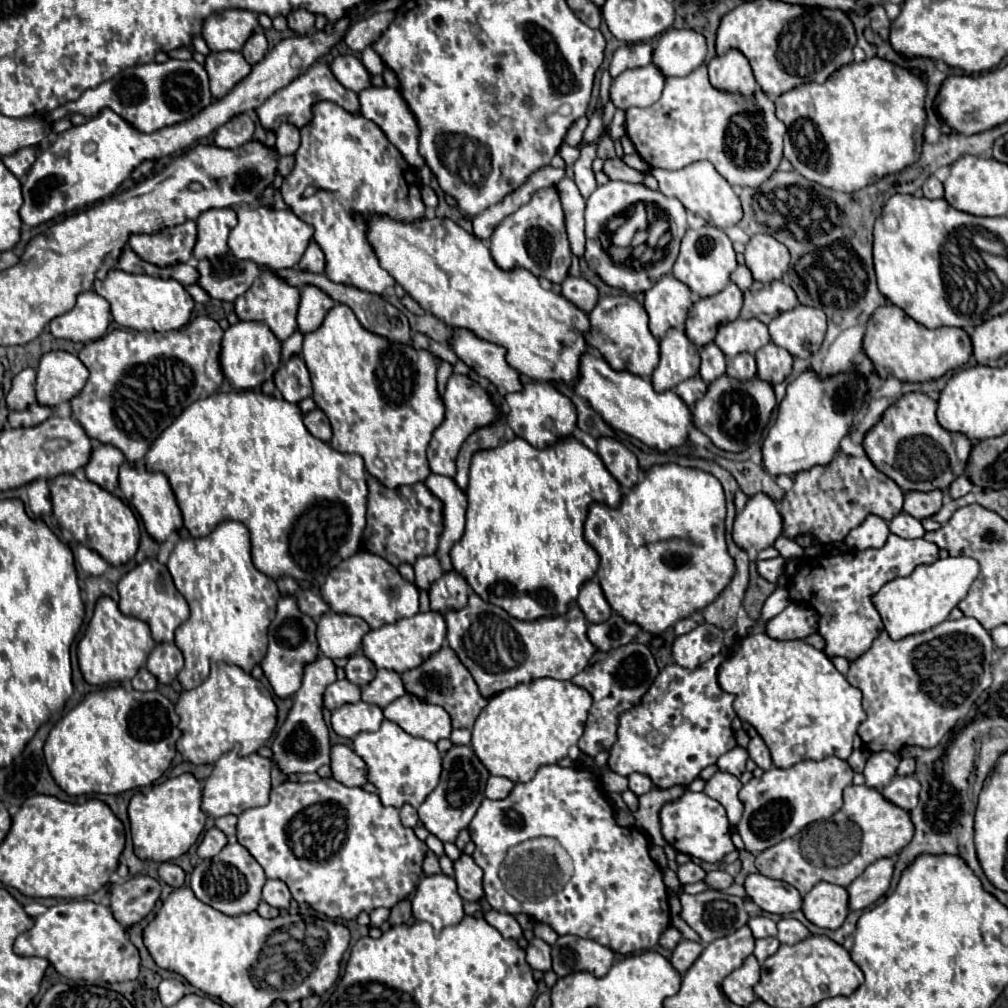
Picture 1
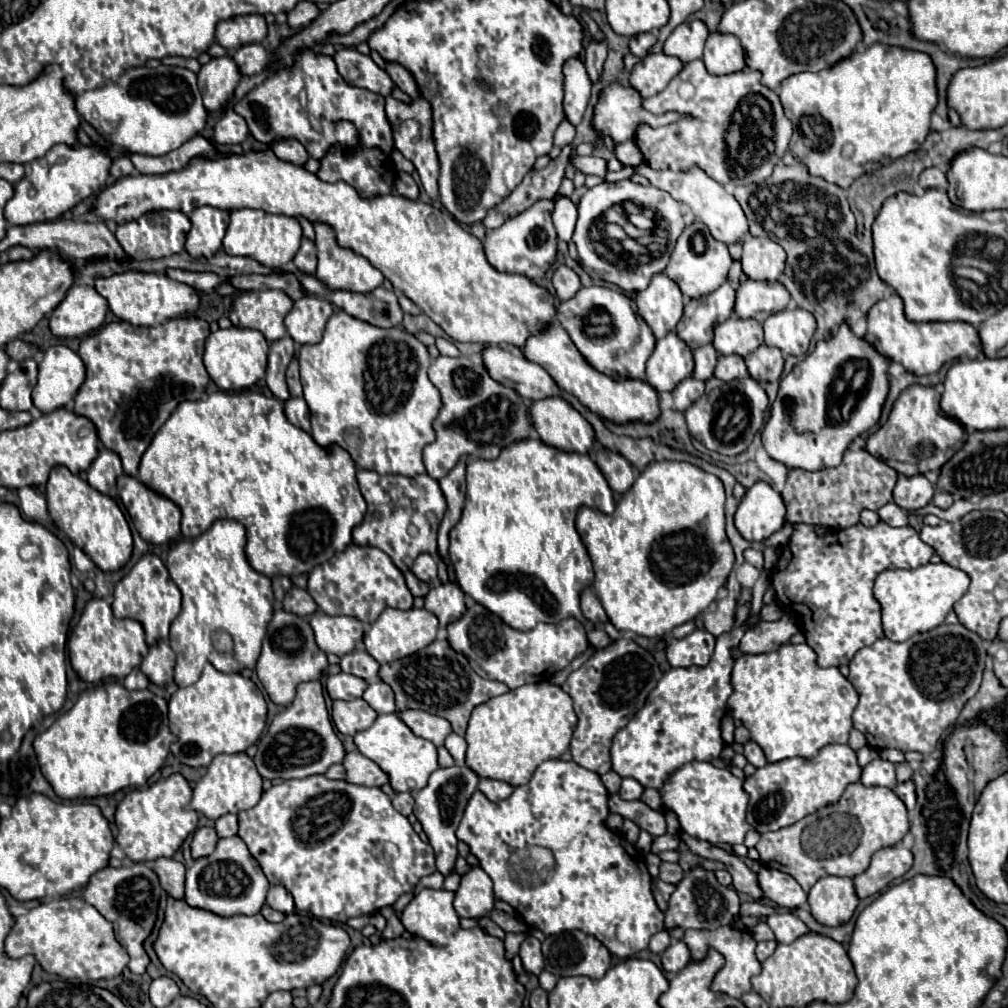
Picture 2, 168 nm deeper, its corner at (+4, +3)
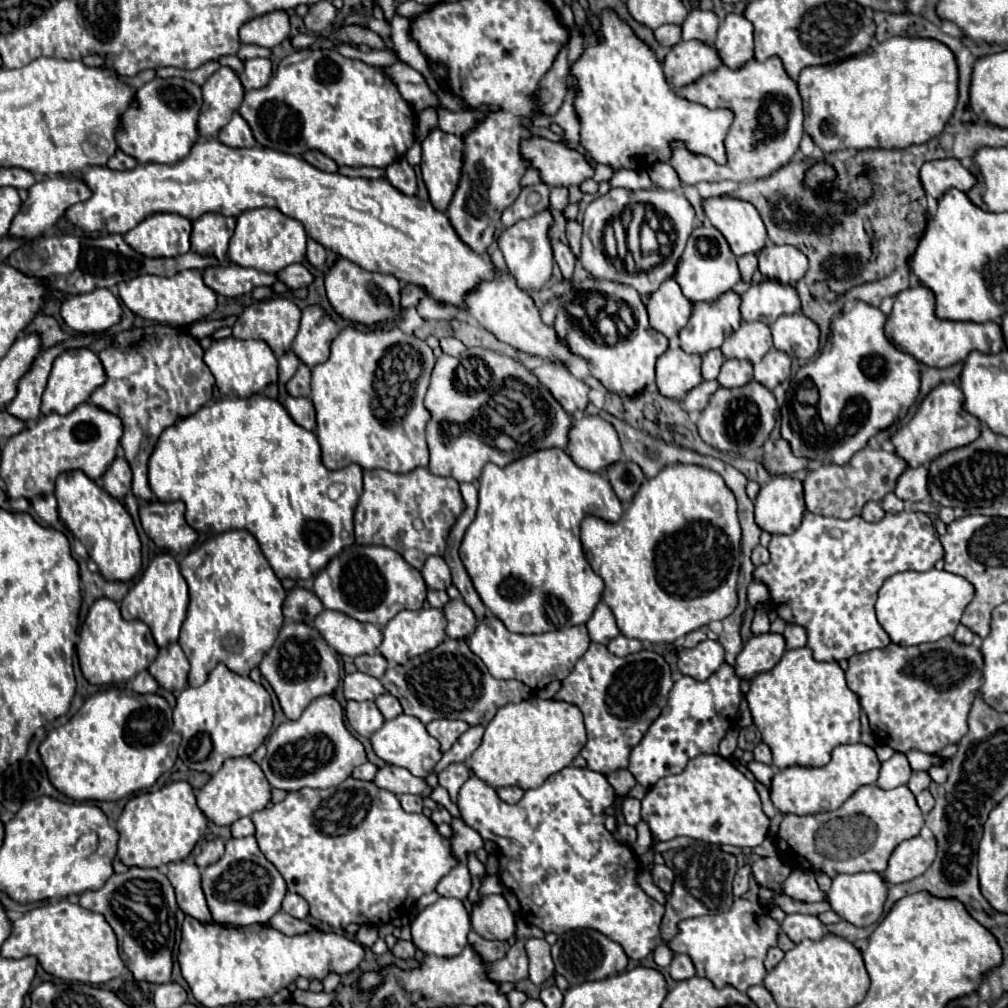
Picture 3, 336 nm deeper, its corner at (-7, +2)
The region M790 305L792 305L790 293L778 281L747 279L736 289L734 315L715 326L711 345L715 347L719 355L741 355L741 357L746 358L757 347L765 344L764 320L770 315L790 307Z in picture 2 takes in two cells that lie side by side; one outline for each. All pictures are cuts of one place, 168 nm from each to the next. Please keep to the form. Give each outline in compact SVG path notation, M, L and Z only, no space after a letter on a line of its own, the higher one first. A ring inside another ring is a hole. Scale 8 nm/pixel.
M747 279L736 289L733 314L739 319L756 319L763 324L770 315L790 305L790 293L778 281Z
M735 315L715 326L711 343L719 355L741 355L743 358L763 344L763 324L756 319L739 319Z

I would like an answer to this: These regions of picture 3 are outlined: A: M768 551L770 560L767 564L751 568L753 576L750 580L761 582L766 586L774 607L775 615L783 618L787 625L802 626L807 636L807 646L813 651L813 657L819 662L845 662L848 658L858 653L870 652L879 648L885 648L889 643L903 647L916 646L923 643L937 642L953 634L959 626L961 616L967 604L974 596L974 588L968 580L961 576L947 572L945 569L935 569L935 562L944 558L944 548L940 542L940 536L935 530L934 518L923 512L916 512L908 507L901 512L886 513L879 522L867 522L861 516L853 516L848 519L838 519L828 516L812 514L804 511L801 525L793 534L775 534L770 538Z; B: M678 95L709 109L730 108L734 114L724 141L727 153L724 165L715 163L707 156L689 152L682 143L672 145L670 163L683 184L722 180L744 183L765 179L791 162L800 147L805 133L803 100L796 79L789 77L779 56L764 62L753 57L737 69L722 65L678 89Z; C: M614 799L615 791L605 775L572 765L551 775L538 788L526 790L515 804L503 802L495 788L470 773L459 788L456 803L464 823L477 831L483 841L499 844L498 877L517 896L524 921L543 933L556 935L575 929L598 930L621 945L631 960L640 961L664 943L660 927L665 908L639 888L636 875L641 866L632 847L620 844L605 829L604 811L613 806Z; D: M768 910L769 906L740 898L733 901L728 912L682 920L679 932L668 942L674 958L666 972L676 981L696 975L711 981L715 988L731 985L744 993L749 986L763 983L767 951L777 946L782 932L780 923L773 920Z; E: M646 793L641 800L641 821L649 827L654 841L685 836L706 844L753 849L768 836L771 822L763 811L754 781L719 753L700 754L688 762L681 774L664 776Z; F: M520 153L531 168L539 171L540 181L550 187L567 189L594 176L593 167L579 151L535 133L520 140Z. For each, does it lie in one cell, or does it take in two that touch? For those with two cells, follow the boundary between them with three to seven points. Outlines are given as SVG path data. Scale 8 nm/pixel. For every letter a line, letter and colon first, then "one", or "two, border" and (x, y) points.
A: two, border (933, 568), (898, 571), (880, 586), (874, 612), (891, 642)
B: one
C: one
D: two, border (674, 955), (684, 953), (690, 959), (696, 974)
E: one
F: one

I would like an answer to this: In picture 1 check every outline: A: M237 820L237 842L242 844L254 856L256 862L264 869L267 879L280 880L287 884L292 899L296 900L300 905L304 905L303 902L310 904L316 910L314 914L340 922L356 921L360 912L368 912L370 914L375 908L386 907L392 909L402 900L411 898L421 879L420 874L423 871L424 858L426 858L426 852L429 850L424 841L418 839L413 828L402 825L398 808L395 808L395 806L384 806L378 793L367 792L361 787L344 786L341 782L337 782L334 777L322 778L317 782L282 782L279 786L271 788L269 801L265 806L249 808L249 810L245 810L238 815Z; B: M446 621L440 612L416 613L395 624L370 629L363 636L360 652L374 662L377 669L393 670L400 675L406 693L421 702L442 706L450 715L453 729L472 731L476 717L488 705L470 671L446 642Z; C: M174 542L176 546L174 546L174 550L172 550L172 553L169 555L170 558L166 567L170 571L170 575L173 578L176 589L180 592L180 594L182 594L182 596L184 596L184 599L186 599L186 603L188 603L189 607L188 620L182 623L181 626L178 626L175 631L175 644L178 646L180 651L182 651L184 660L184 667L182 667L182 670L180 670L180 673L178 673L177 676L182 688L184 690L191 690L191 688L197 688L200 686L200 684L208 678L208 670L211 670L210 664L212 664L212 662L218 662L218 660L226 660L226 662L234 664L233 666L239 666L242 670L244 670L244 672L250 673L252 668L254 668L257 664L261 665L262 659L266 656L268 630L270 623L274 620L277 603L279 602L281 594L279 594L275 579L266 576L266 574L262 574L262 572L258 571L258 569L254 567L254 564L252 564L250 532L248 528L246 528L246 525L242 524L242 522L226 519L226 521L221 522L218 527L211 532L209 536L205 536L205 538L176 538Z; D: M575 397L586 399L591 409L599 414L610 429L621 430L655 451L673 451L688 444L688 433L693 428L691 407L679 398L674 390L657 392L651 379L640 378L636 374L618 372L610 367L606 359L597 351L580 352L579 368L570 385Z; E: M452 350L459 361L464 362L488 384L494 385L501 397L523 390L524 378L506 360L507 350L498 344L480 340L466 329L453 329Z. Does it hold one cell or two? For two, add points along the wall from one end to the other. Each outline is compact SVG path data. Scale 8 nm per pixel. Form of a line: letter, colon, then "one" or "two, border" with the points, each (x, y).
A: one
B: two, border (445, 641), (418, 665), (406, 669), (399, 674)
C: one
D: one
E: one

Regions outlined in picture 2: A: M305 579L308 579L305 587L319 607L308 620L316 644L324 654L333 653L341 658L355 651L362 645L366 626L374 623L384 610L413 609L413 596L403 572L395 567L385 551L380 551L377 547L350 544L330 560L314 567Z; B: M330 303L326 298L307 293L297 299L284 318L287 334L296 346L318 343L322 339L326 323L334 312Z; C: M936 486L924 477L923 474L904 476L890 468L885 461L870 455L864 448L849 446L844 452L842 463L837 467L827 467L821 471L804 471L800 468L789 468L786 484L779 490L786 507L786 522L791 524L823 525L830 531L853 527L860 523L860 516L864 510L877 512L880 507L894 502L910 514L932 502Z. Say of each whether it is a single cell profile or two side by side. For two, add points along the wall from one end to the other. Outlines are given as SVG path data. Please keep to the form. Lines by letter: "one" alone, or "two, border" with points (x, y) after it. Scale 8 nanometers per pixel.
A: two, border (319, 610), (321, 609), (333, 615), (353, 616), (366, 625)
B: one
C: two, border (898, 474), (893, 486), (893, 501)

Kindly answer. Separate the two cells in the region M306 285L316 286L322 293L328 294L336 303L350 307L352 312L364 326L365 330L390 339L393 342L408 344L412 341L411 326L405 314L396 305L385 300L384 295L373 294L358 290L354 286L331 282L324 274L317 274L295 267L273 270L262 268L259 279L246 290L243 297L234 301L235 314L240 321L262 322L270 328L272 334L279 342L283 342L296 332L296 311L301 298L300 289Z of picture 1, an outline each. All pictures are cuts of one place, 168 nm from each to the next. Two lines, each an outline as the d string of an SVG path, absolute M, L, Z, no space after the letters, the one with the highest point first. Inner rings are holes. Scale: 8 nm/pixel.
M295 267L273 270L273 272L275 277L281 278L282 281L286 282L289 286L296 286L296 288L301 288L306 285L316 286L316 288L322 290L322 293L328 294L336 303L350 307L365 330L384 336L393 342L403 344L411 343L413 332L411 331L409 321L396 305L391 304L389 300L385 300L384 295L368 293L358 290L358 288L354 288L354 286L331 282L324 274L300 270Z
M262 268L259 279L253 283L249 290L246 290L243 297L238 297L234 301L235 314L240 321L255 321L266 324L281 343L292 336L298 328L296 311L298 311L301 298L300 289L296 286L289 286L281 278L275 277L273 269Z

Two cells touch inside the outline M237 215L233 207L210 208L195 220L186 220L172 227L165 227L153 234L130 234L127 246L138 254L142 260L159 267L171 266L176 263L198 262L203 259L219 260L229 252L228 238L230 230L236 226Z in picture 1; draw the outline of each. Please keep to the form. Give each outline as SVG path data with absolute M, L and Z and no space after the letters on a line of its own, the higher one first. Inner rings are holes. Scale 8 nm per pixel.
M233 207L210 208L196 219L197 239L192 260L219 260L229 252L228 238L230 230L236 226L237 215Z
M195 220L165 227L153 234L130 234L127 246L142 260L159 267L192 262L197 239Z

